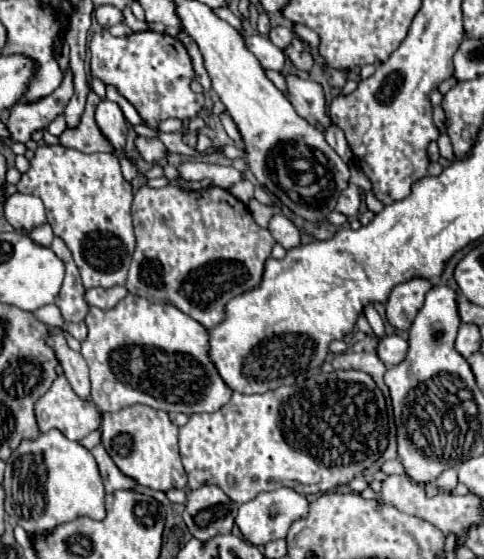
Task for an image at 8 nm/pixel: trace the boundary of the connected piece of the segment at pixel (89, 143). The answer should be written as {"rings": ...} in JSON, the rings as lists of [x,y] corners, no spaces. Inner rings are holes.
{"rings":[[[90,91],[88,101],[86,101],[86,109],[80,117],[80,123],[76,127],[66,127],[62,137],[62,145],[76,149],[76,151],[86,151],[86,153],[110,153],[112,147],[110,143],[106,143],[106,139],[102,139],[102,133],[98,131],[96,123],[94,123],[94,111],[96,105],[100,103],[98,95],[94,91]]]}

